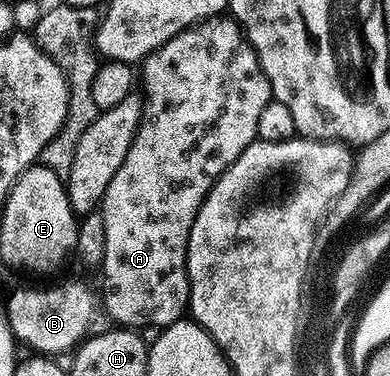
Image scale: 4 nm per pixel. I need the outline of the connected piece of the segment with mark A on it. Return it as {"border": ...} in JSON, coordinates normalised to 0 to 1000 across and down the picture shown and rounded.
{"border":[[[551,43],[544,48],[528,51],[523,59],[510,59],[505,69],[469,82],[464,90],[456,90],[454,98],[426,112],[403,138],[385,146],[382,154],[372,157],[369,173],[362,178],[364,197],[374,205],[374,223],[379,229],[379,250],[385,255],[385,271],[379,261],[379,301],[372,306],[369,322],[362,335],[354,338],[354,359],[344,364],[344,380],[338,394],[328,399],[328,415],[318,420],[318,436],[308,436],[308,457],[297,457],[297,468],[287,468],[287,479],[277,489],[272,503],[272,521],[267,535],[256,548],[256,566],[262,585],[267,590],[267,606],[272,617],[272,676],[262,686],[256,699],[256,715],[272,726],[272,750],[282,758],[282,774],[272,782],[272,814],[267,803],[267,824],[274,824],[287,843],[295,846],[300,864],[313,872],[367,872],[364,867],[405,867],[403,872],[423,872],[438,867],[444,856],[459,854],[479,832],[485,809],[487,809],[487,737],[477,721],[477,662],[482,660],[482,628],[492,617],[492,596],[503,585],[508,572],[510,553],[523,543],[523,532],[533,521],[533,511],[549,487],[556,484],[559,471],[585,449],[585,444],[603,431],[603,426],[628,404],[631,396],[644,388],[651,375],[662,367],[662,332],[667,330],[667,298],[677,298],[677,287],[685,282],[692,269],[697,269],[697,253],[692,247],[692,215],[685,213],[682,197],[672,189],[672,173],[662,165],[662,146],[654,144],[651,133],[644,130],[636,112],[626,109],[623,82],[613,74],[610,64],[600,59],[592,45],[585,43]]]}

